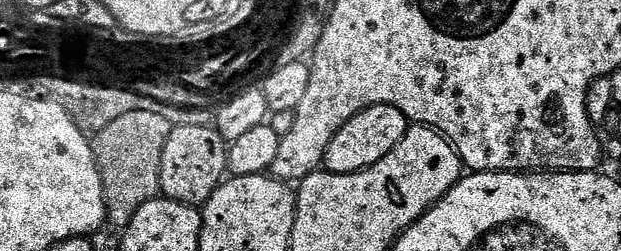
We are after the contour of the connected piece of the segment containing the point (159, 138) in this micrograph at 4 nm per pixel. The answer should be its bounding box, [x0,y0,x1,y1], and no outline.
[90,112,173,227]

